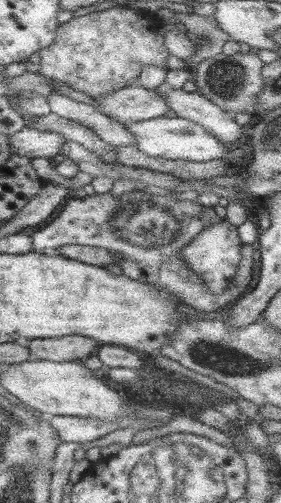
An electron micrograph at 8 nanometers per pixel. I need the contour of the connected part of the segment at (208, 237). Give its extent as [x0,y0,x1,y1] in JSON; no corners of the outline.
[179,220,243,295]

